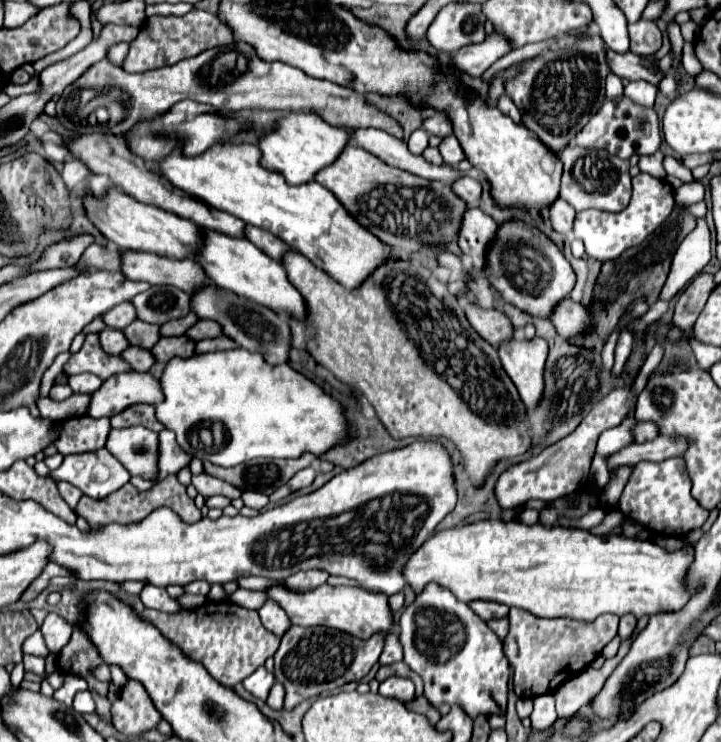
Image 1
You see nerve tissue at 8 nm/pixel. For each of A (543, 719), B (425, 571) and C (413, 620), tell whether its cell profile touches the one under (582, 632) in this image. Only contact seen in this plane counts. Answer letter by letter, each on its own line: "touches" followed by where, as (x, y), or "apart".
A: touches (542, 694)
B: touches (563, 618)
C: touches (506, 658)

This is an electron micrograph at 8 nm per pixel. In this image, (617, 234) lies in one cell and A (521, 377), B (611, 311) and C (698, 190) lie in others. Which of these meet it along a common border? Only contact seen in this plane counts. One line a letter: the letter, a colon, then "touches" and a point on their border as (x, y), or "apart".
A: apart
B: touches (644, 240)
C: touches (673, 197)

